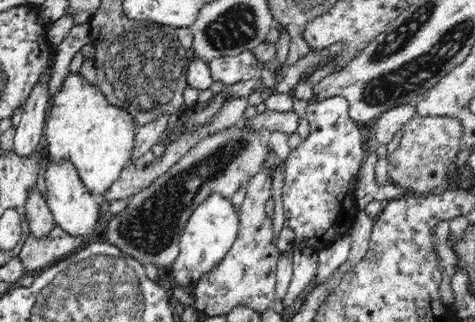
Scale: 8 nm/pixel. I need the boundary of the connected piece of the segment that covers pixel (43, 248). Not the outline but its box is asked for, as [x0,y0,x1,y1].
[19,225,84,270]

